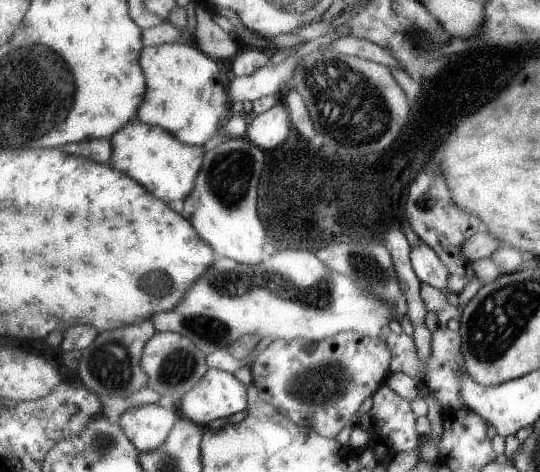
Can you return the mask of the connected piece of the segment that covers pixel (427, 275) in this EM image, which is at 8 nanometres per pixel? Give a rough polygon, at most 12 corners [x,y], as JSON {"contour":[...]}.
{"contour":[[423,240],[411,247],[422,282],[447,292],[450,270]]}

